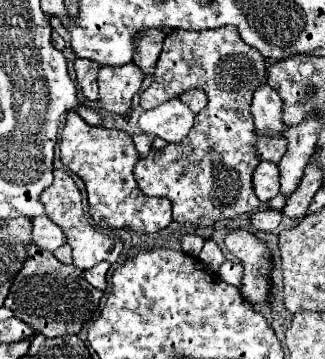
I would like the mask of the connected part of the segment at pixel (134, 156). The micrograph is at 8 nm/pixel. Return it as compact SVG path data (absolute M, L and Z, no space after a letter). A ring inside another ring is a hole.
M68 112L60 132L60 154L62 164L84 180L90 214L94 222L100 222L100 226L132 228L138 234L148 234L170 224L172 220L170 200L148 198L146 194L142 194L134 180L132 170L134 164L138 162L138 152L134 148L130 134L112 128L88 126L78 114Z

